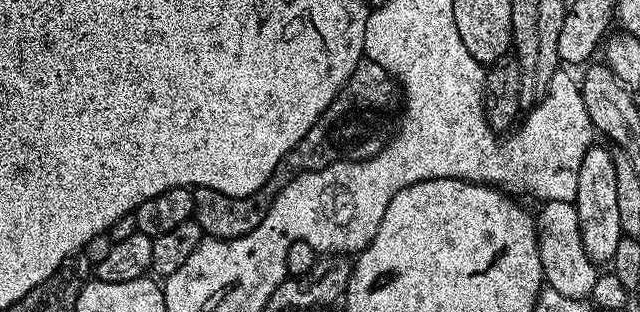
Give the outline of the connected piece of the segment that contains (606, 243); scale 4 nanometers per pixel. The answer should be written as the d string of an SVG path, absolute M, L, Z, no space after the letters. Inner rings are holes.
M592 146L581 161L581 174L577 174L577 194L573 201L577 218L581 222L581 240L585 242L585 252L596 265L611 262L623 239L621 217L617 211L617 170L611 157L612 149Z

